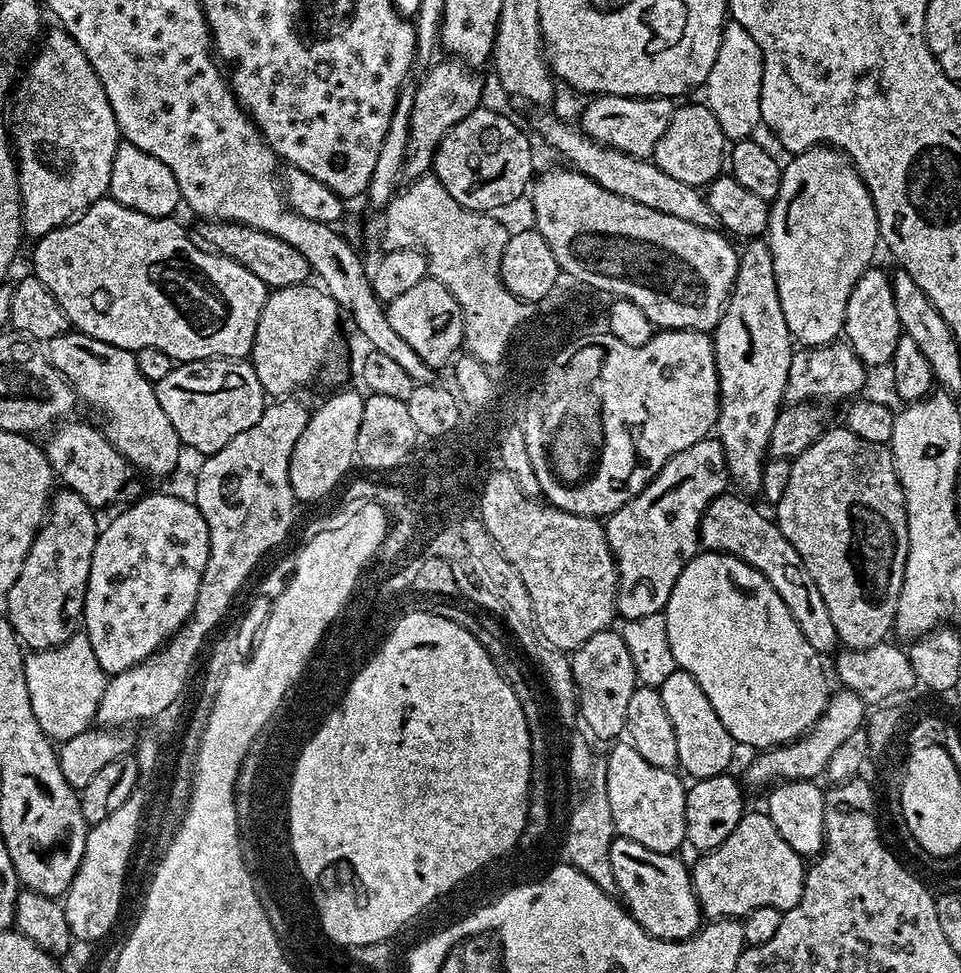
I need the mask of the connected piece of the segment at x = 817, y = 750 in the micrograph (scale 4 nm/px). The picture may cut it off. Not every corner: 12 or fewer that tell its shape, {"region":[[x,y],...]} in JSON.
{"region":[[833,691],[816,725],[791,744],[763,749],[743,779],[760,788],[815,781],[854,730],[858,694]]}

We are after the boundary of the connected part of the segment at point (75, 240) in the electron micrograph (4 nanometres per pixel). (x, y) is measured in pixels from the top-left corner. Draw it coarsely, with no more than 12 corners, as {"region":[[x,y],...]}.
{"region":[[172,216],[35,241],[69,325],[174,362],[252,351],[270,290]]}

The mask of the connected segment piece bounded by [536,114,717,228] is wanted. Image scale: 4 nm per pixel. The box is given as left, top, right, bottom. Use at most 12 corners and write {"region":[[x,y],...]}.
{"region":[[542,114],[536,128],[618,198],[716,228],[699,187]]}

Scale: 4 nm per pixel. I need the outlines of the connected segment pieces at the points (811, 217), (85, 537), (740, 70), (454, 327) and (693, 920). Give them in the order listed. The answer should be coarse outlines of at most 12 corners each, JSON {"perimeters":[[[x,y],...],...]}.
{"perimeters":[[[797,152],[766,239],[786,326],[843,333],[881,243],[856,165]],[[53,495],[6,597],[21,645],[77,635],[101,525]],[[729,19],[702,86],[725,141],[761,127],[762,50]],[[425,278],[387,301],[390,326],[440,370],[464,344],[454,294]],[[623,838],[609,854],[623,907],[659,940],[701,931],[679,855]]]}

